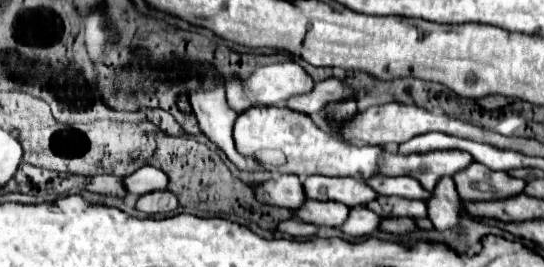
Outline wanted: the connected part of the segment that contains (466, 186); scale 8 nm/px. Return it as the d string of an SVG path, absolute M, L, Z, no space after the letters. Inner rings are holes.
M472 163L466 171L458 173L454 181L460 197L468 201L510 199L520 195L526 187L522 179L514 179L508 173L492 171L480 163Z

